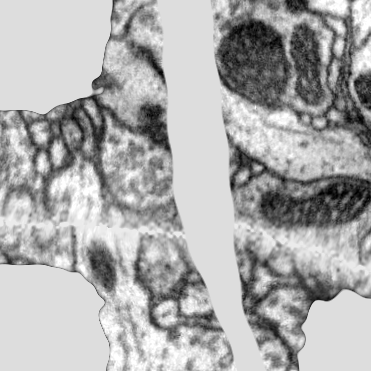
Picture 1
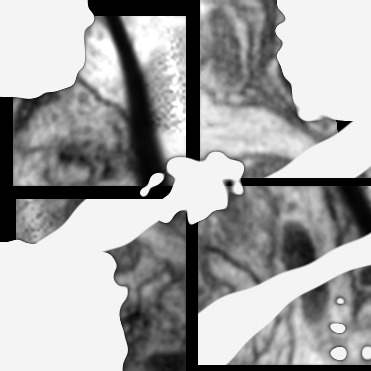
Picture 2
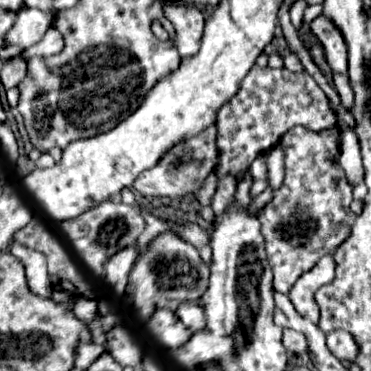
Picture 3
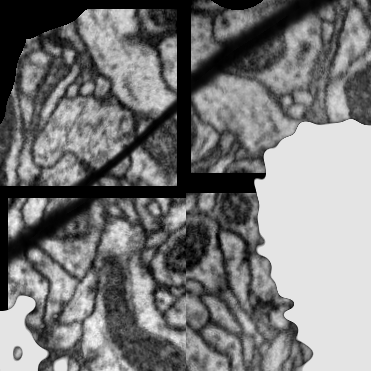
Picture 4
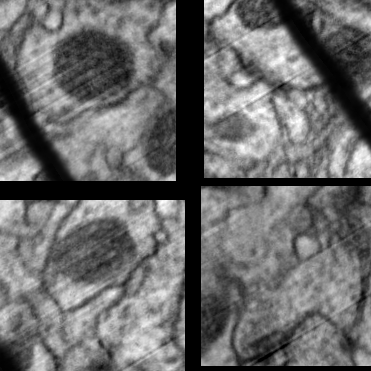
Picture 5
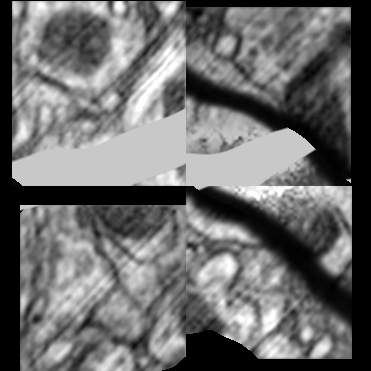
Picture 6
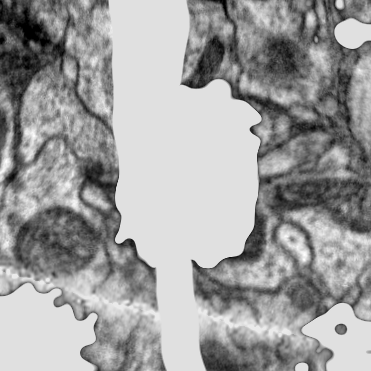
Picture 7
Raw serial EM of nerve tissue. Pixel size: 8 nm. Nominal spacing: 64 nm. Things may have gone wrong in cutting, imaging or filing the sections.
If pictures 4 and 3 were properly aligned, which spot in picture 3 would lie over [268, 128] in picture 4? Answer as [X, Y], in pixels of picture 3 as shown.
[80, 178]

